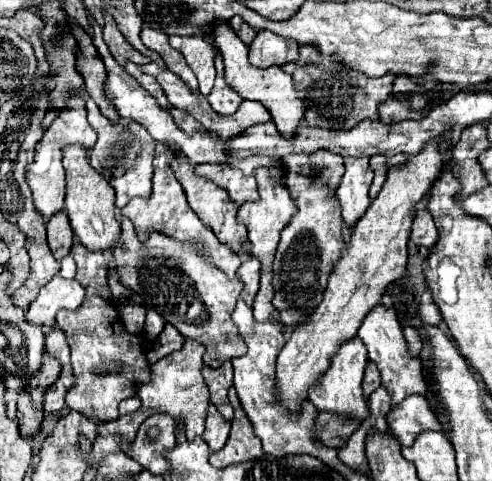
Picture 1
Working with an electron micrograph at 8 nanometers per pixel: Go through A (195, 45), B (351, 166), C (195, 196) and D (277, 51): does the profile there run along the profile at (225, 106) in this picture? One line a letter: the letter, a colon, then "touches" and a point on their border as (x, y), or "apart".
A: touches (215, 73)
B: apart
C: apart
D: apart

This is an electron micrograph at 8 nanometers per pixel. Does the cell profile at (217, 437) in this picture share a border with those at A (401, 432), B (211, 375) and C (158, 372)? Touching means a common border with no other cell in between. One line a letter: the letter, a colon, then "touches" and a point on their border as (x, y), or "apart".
A: apart
B: touches (219, 412)
C: touches (205, 418)

